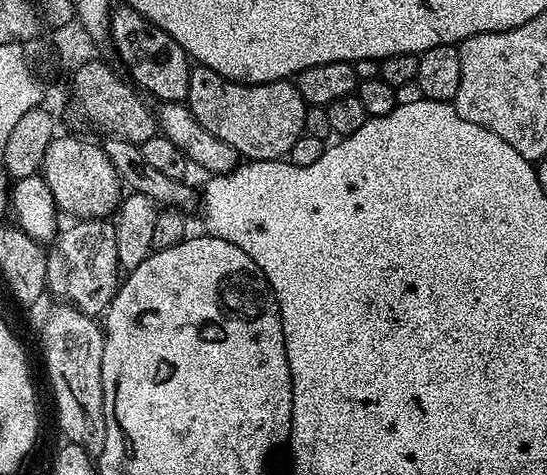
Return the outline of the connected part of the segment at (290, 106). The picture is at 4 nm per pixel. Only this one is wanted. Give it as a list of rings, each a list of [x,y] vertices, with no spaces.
[[[195,65],[188,80],[188,96],[185,105],[190,108],[190,115],[200,123],[212,136],[216,136],[224,144],[228,144],[243,159],[251,162],[277,162],[289,155],[292,144],[304,133],[306,125],[307,104],[300,96],[297,85],[293,81],[280,82],[234,82],[230,78],[212,72],[212,68]]]

